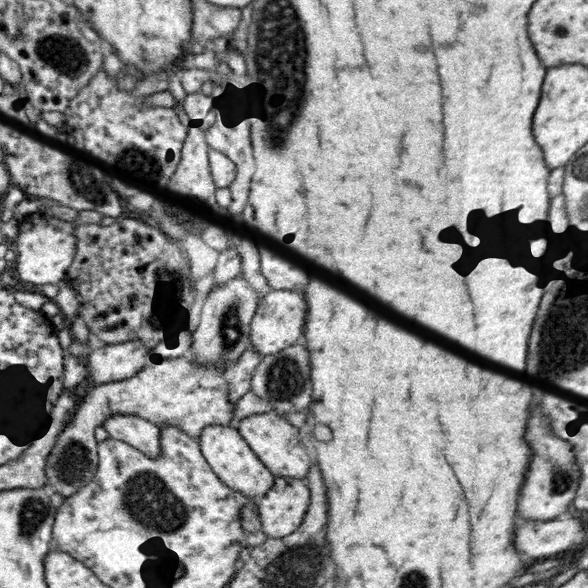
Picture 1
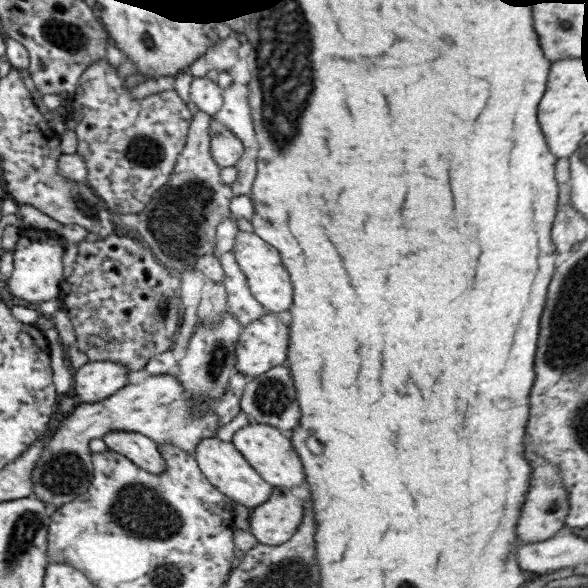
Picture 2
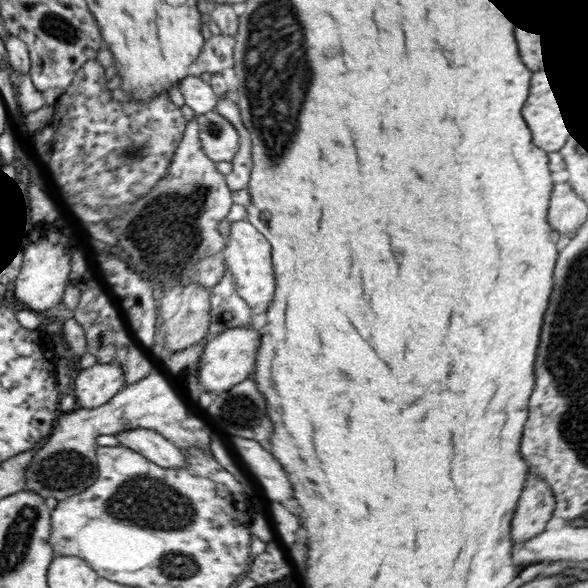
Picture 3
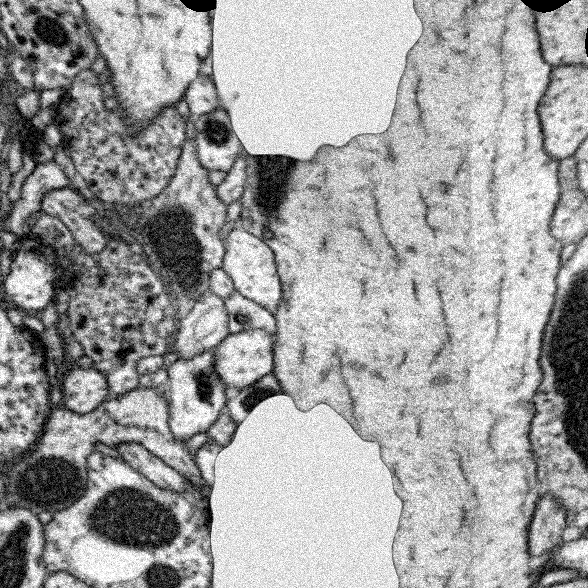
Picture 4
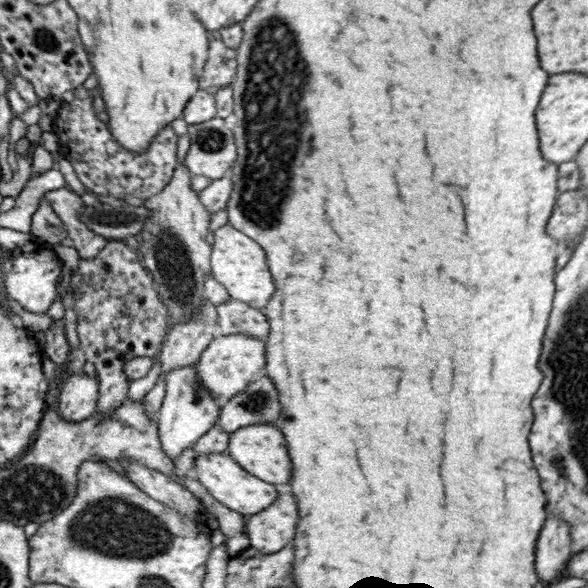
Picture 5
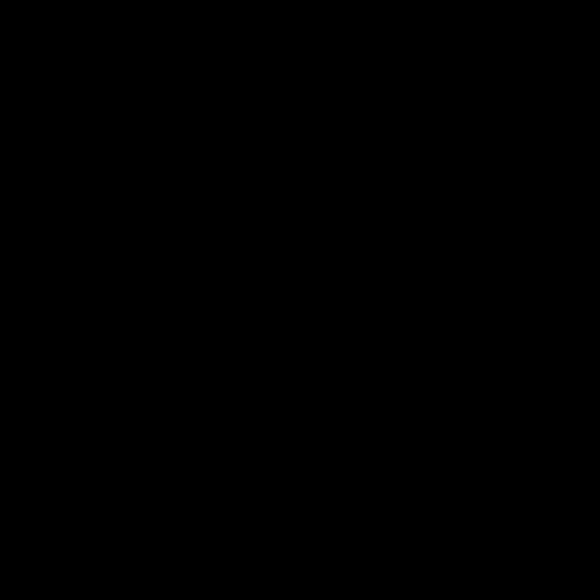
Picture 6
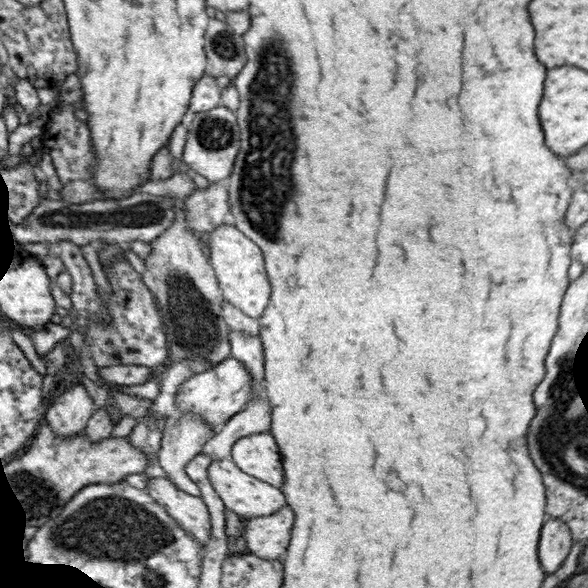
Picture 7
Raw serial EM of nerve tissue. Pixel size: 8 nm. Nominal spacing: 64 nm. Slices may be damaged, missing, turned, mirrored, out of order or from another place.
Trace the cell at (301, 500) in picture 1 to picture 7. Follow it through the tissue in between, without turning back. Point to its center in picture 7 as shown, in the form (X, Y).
(267, 537)

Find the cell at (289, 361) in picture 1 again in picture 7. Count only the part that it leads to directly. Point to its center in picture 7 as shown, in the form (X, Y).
(255, 419)

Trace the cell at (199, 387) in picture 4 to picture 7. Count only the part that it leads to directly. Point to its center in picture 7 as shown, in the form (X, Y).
(183, 434)

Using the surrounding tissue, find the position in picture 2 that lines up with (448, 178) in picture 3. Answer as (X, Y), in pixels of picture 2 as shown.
(460, 183)

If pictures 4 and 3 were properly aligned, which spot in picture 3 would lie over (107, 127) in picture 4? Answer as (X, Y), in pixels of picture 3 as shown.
(96, 129)

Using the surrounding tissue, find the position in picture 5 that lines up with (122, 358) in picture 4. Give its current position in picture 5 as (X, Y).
(121, 359)

